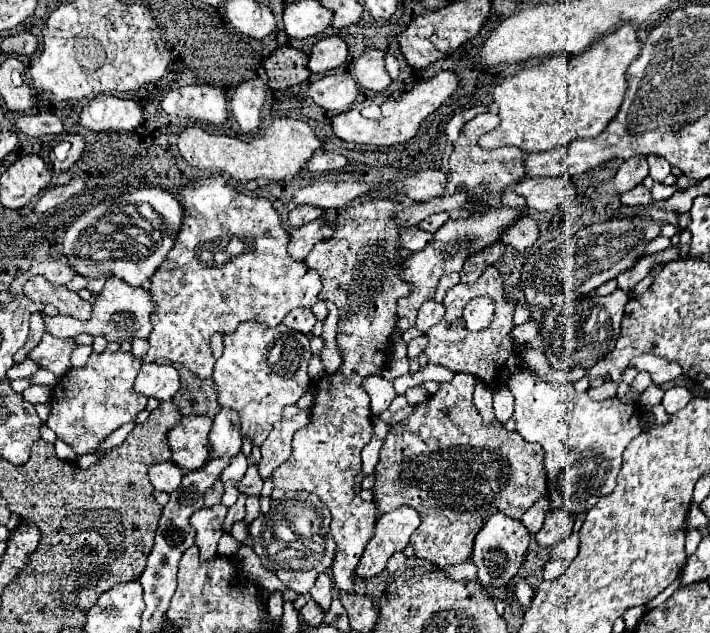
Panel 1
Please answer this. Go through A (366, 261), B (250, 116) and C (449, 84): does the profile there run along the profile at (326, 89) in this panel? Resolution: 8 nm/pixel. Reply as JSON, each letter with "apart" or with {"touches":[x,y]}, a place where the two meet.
{"A":"apart","B":"apart","C":{"touches":[347,109]}}

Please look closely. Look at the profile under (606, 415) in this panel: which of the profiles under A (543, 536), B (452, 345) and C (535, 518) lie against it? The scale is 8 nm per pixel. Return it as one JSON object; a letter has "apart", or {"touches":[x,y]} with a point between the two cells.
{"A":{"touches":[565,511]},"B":{"touches":[521,372]},"C":{"touches":[549,502]}}

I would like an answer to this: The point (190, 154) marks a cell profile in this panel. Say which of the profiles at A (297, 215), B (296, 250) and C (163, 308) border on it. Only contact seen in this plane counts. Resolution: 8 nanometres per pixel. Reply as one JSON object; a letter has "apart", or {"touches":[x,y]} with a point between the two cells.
{"A":"apart","B":"apart","C":{"touches":[224,175]}}

